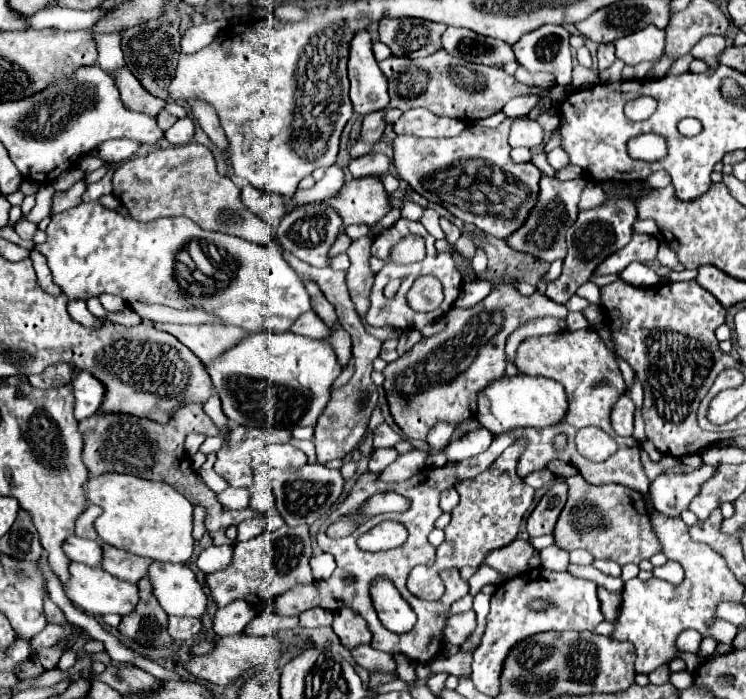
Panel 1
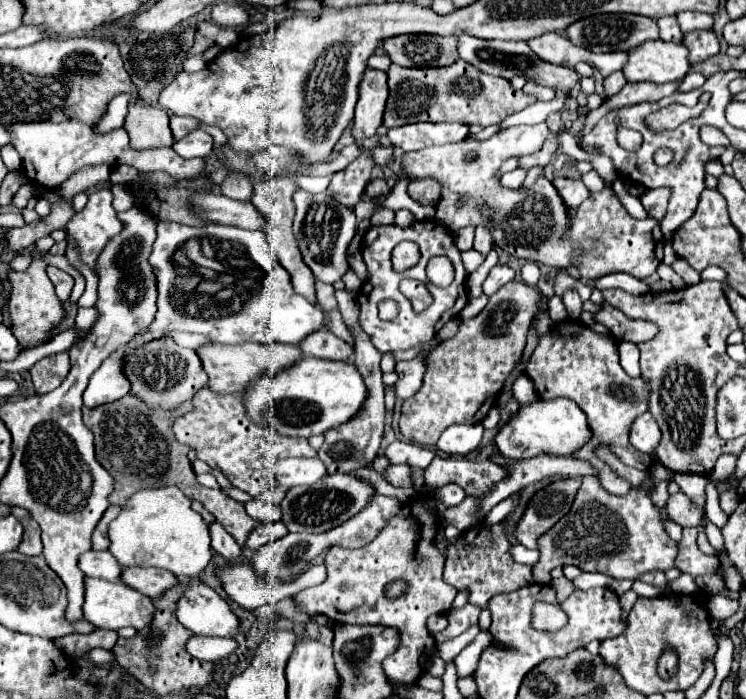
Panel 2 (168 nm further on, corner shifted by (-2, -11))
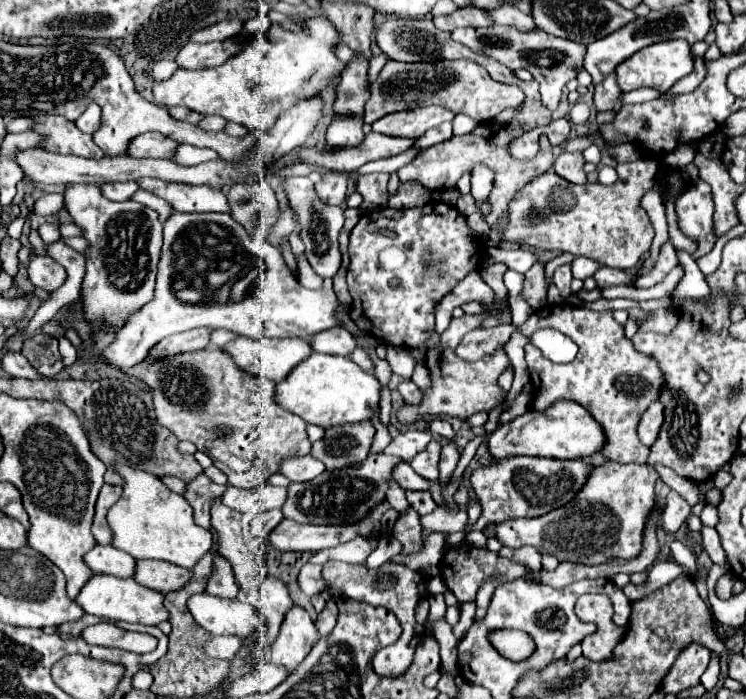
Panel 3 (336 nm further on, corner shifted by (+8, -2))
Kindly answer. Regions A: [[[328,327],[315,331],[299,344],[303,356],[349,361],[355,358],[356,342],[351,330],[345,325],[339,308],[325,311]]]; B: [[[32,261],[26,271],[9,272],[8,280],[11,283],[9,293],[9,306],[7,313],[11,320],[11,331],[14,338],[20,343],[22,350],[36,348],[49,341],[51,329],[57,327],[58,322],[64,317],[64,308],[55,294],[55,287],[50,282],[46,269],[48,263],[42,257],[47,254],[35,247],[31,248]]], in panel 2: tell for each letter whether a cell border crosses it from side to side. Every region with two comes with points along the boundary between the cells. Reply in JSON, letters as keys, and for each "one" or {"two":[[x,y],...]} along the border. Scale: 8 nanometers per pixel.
{"A":{"two":[[326,329],[340,337],[353,347]]},"B":"one"}

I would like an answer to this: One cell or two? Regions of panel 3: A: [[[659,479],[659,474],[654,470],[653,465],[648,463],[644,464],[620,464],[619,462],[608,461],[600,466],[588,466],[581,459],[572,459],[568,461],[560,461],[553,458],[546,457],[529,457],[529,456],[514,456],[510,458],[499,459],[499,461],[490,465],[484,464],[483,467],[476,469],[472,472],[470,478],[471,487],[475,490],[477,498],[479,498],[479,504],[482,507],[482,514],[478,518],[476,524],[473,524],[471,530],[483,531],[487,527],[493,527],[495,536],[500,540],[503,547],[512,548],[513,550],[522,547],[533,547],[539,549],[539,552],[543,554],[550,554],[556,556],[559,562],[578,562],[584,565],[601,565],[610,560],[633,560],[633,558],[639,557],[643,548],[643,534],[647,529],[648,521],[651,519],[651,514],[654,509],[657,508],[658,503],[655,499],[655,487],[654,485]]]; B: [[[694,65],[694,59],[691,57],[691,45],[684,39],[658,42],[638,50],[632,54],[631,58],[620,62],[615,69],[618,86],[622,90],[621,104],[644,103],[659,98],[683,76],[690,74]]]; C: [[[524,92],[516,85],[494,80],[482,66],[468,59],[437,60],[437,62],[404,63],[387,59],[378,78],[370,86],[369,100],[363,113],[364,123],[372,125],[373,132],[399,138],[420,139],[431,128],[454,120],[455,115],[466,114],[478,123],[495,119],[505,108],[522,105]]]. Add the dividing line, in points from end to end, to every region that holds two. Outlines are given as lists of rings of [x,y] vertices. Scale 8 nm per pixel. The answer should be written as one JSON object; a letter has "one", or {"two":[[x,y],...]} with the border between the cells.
{"A":{"two":[[589,466],[580,488],[568,502],[536,517],[520,517],[492,526]]},"B":{"two":[[663,92],[654,87],[641,86],[622,93]]},"C":{"two":[[454,115],[446,107],[433,104],[388,113],[371,124]]}}

